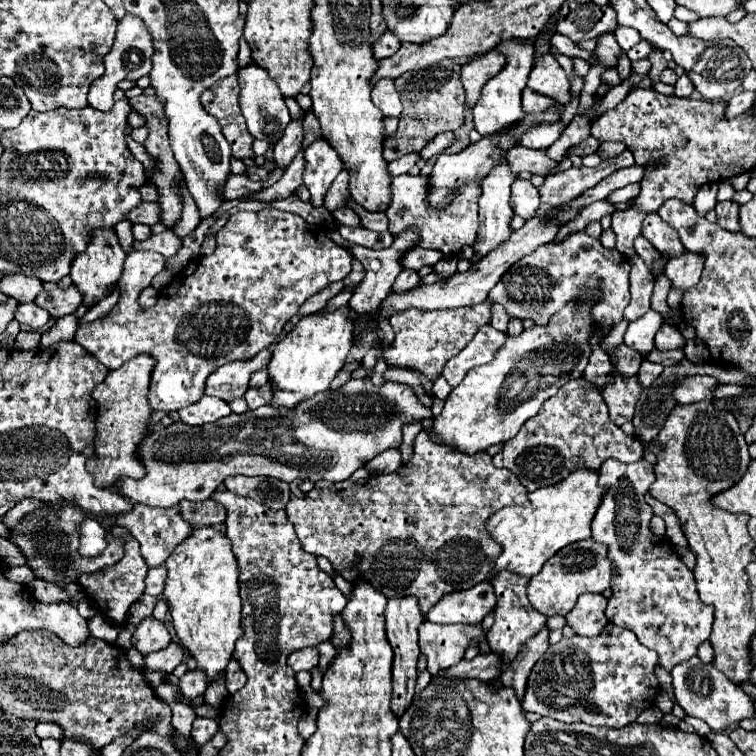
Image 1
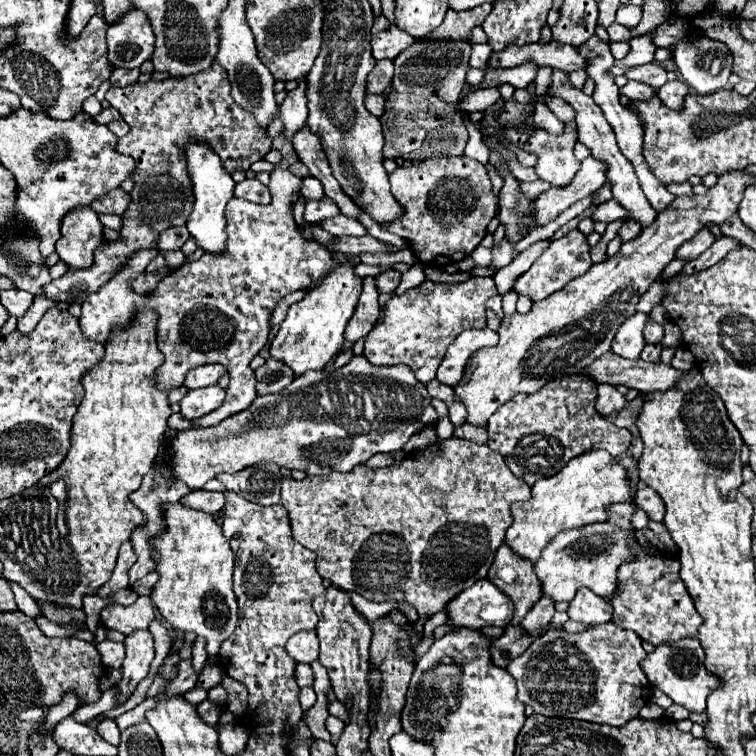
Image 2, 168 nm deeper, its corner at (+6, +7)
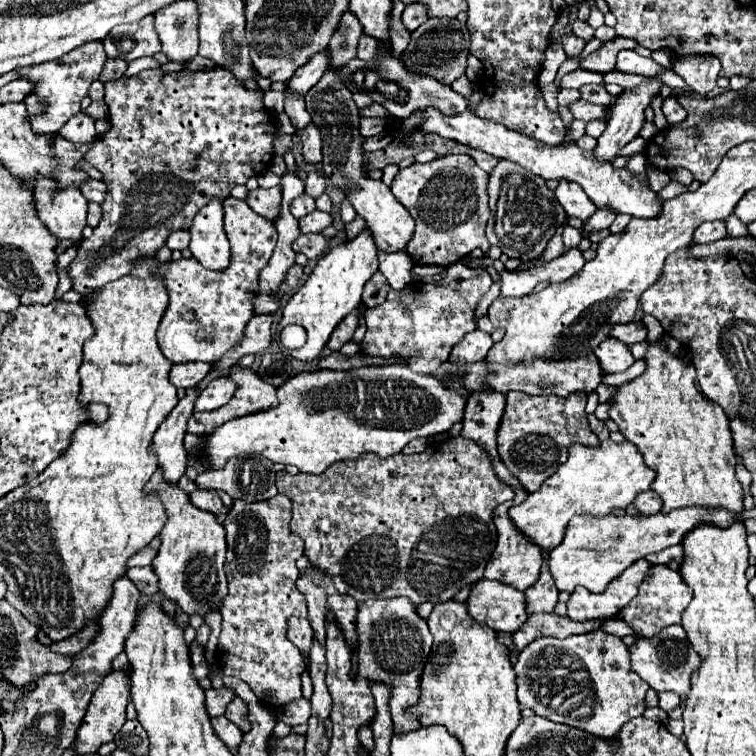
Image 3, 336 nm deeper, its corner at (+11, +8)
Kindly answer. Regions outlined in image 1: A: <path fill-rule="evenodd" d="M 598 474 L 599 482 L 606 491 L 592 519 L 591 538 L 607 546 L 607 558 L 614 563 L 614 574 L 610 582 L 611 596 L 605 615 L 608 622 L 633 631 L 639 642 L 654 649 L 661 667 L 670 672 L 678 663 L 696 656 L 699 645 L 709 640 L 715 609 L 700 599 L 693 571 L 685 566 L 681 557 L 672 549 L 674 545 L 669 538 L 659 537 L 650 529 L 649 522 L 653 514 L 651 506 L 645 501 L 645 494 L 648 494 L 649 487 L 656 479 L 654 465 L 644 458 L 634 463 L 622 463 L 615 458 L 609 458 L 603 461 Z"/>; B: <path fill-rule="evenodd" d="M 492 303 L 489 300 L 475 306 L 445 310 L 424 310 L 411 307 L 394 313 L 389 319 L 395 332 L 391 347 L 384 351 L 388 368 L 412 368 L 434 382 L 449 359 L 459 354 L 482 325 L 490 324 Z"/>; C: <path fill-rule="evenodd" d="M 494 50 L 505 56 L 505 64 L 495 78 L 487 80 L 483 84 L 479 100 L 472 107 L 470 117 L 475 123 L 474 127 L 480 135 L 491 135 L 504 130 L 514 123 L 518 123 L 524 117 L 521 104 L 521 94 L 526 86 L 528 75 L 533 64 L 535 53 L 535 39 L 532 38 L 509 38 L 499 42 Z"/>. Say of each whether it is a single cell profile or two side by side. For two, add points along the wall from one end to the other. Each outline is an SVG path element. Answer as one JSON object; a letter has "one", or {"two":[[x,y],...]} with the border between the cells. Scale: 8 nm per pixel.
{"A":"one","B":"one","C":"one"}

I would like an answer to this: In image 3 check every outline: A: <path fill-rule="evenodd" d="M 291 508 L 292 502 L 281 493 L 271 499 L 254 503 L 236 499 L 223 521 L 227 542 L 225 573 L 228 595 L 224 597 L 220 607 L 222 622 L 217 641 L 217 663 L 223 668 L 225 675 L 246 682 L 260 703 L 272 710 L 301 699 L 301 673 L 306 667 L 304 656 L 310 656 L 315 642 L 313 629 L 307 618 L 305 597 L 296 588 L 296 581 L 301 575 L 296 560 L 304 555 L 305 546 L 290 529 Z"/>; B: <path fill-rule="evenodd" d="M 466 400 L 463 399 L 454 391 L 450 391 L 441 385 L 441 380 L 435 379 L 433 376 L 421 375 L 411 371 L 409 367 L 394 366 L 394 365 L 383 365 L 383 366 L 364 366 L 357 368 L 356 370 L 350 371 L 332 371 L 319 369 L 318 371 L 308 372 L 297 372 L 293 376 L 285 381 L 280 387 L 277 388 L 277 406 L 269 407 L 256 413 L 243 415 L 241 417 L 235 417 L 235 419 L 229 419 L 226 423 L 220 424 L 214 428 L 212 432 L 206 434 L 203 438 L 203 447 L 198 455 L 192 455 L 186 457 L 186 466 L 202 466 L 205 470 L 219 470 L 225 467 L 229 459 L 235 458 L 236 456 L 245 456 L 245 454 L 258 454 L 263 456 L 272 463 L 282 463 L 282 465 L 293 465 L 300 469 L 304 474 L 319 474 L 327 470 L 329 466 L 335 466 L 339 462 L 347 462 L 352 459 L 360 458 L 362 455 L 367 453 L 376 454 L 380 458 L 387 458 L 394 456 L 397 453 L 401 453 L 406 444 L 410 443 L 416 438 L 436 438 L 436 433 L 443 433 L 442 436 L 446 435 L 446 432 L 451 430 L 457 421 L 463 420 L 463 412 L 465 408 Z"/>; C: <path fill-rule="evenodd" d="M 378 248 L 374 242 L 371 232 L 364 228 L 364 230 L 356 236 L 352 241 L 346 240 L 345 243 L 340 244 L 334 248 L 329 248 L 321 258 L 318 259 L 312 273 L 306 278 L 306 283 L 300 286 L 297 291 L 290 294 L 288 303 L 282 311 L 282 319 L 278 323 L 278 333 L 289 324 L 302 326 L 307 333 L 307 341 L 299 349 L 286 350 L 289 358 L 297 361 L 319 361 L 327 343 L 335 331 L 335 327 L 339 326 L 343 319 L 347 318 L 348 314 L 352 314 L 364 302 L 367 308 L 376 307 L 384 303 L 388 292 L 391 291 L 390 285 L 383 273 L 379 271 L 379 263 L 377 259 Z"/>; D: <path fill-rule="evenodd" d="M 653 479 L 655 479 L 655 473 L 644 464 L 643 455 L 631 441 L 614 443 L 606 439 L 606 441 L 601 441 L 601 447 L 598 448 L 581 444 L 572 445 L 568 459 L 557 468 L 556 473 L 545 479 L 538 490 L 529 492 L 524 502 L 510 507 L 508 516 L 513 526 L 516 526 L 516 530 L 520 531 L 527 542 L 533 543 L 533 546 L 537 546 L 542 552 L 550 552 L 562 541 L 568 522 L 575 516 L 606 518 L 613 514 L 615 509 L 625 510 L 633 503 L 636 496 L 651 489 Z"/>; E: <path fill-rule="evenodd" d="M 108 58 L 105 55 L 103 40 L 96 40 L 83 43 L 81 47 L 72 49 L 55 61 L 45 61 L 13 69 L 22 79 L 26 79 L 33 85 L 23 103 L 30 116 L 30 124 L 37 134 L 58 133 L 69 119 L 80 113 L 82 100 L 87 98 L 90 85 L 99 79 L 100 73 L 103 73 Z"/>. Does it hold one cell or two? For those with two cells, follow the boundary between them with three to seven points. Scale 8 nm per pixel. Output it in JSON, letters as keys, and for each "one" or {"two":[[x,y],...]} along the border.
{"A":{"two":[[306,618],[291,617],[287,621],[286,631],[286,638],[303,656]]},"B":"one","C":{"two":[[378,270],[364,284],[361,294],[362,301]]},"D":"one","E":"one"}

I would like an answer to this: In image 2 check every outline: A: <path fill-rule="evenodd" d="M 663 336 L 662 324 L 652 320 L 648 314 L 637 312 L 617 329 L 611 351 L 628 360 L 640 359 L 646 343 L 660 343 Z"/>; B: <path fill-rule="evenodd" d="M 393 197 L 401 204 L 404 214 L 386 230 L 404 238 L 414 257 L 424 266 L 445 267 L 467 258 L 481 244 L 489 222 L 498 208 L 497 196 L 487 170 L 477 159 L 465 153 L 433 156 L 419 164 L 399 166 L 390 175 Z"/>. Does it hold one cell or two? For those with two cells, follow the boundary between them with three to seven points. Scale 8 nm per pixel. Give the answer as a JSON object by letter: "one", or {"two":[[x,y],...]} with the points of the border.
{"A":{"two":[[648,317],[642,327],[642,337],[646,342]]},"B":"one"}

